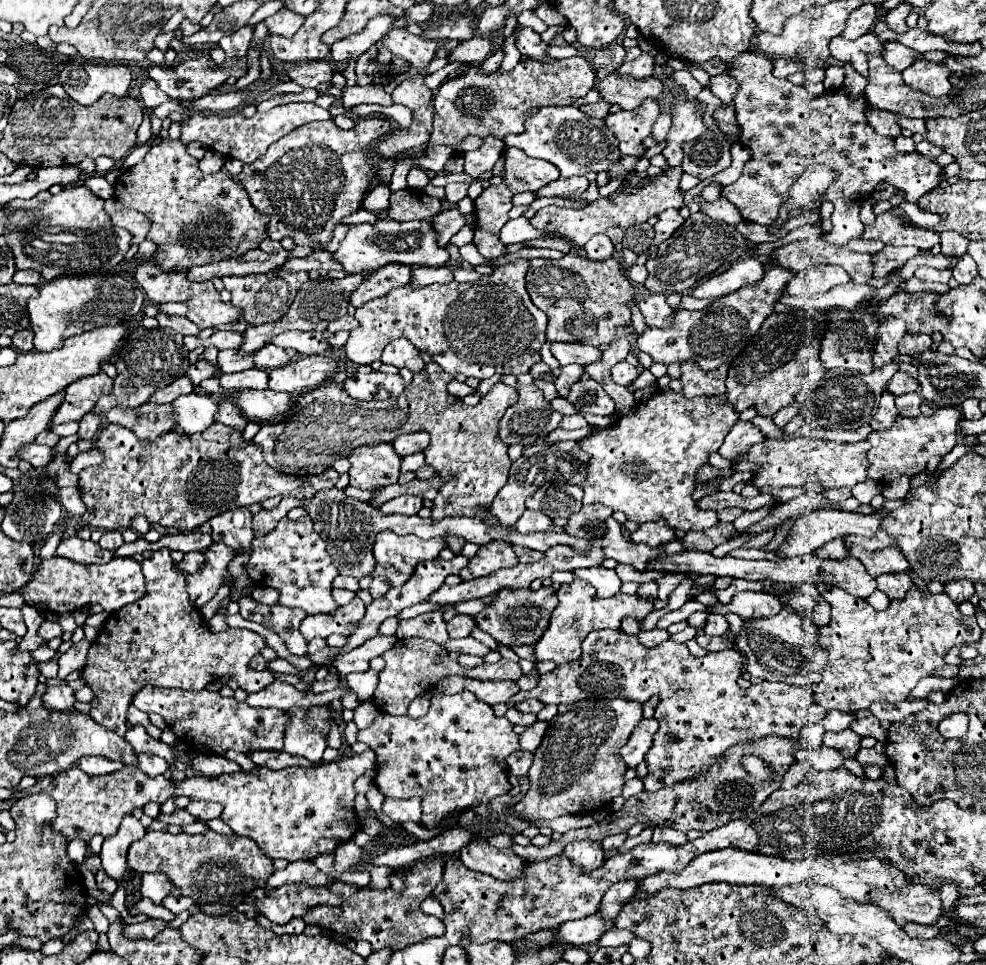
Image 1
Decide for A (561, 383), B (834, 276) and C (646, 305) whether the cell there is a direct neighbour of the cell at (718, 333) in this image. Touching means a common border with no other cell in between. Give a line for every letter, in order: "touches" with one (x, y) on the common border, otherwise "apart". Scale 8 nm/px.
A: apart
B: touches (788, 280)
C: touches (664, 328)

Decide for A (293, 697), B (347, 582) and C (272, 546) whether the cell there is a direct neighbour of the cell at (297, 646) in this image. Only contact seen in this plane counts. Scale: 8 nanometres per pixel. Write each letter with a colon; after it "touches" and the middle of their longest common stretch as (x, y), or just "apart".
A: apart
B: apart
C: touches (293, 607)

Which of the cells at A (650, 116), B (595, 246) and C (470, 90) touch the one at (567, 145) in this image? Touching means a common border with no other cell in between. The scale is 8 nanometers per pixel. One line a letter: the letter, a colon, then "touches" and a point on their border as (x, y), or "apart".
A: touches (615, 136)
B: apart
C: touches (529, 115)

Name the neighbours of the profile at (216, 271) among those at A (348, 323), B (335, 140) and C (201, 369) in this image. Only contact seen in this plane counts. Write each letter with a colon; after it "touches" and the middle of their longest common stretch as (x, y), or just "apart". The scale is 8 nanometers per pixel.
A: apart
B: touches (304, 245)
C: apart

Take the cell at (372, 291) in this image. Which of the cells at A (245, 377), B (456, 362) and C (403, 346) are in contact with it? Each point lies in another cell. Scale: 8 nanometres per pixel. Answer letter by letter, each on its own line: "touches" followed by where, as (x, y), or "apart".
A: apart
B: touches (383, 295)
C: apart

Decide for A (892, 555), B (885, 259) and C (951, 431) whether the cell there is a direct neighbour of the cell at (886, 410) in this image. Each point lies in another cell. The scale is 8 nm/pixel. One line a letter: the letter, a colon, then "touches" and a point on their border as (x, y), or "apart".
A: apart
B: apart
C: touches (887, 427)

